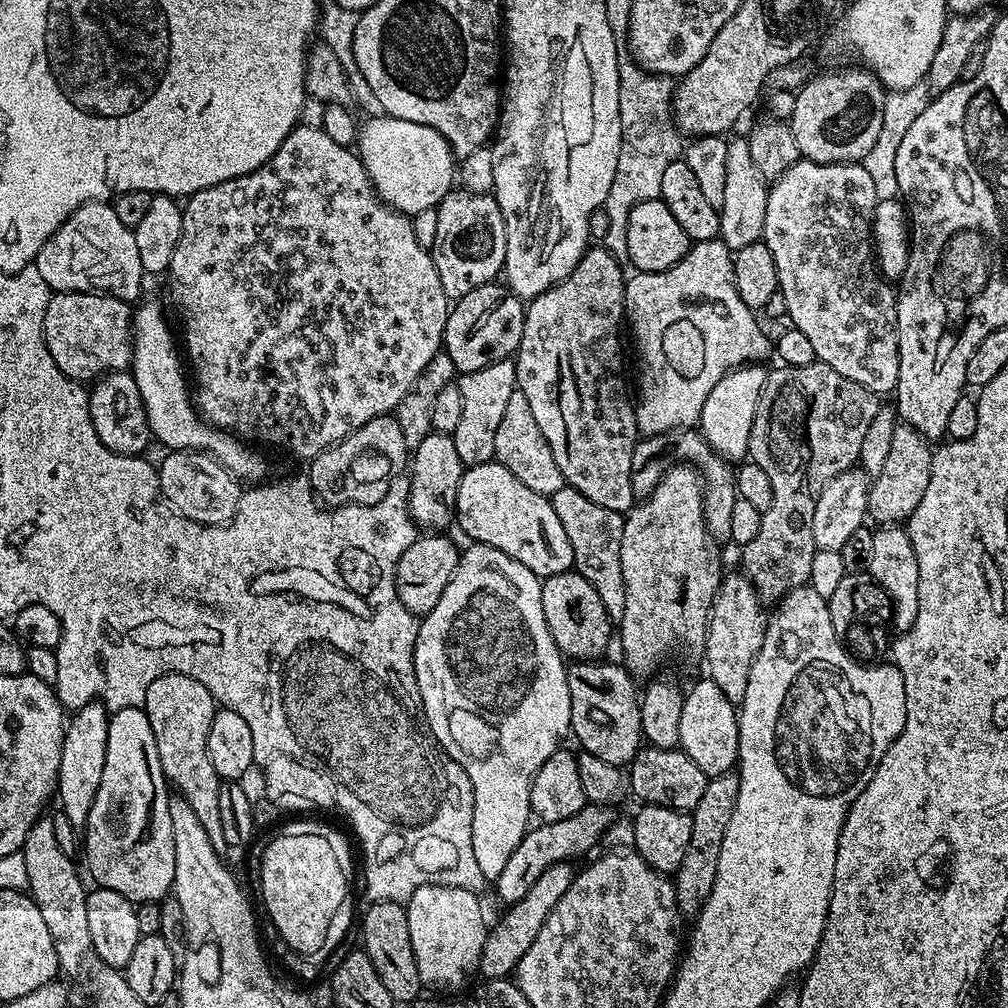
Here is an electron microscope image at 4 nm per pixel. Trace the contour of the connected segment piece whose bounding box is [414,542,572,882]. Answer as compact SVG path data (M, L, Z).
M475 542L469 543L461 551L460 561L450 578L446 582L446 590L442 590L442 598L438 598L438 606L430 610L427 616L420 620L418 638L414 646L414 674L418 682L418 694L420 704L424 707L424 722L428 726L432 739L440 746L440 751L460 764L462 770L470 778L470 786L474 790L474 810L472 811L472 849L474 850L474 862L478 862L478 870L482 870L485 881L494 882L506 862L510 859L522 842L523 836L530 828L533 819L530 806L530 786L534 774L550 758L550 754L561 751L564 735L569 735L572 726L572 711L570 710L570 686L568 685L568 669L565 657L560 655L558 646L546 626L546 618L542 614L542 590L540 589L541 577L534 575L522 562L510 558L510 554L502 554L502 550L494 550L494 546L486 546Z

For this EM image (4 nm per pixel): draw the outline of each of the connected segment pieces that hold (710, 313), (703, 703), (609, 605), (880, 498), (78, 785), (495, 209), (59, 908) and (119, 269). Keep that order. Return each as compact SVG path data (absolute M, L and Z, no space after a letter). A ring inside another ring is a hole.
M698 240L689 247L685 256L674 266L670 266L661 272L636 272L627 277L624 286L624 315L627 327L632 327L632 340L636 343L636 356L640 359L640 400L635 401L636 406L636 431L641 437L662 434L663 432L674 432L677 428L691 428L699 425L702 406L706 406L706 398L718 382L728 372L732 372L749 362L764 362L770 356L770 340L764 337L764 332L760 329L761 321L753 309L738 298L738 290L734 286L734 266L732 258L734 253L724 245L723 240Z
M701 678L692 689L687 689L682 706L680 748L709 778L725 775L737 767L740 758L738 708L728 701L718 686L714 686L712 680Z
M567 486L555 492L550 499L554 514L558 514L562 522L562 530L566 530L566 538L570 538L575 572L582 574L582 578L594 586L598 598L602 598L602 606L606 606L606 614L613 622L619 622L626 611L626 582L622 582L622 526L625 513L606 510L606 506L590 502L586 494Z
M903 422L897 423L894 430L894 438L890 441L890 455L886 457L882 470L871 481L868 490L868 516L871 519L876 519L875 523L877 525L903 525L914 514L914 510L918 510L918 502L922 502L922 494L926 494L926 485L930 482L933 451L933 445L925 440L922 434L918 434L908 424Z
M93 702L75 709L64 730L62 762L58 766L55 795L58 800L60 796L60 808L64 811L69 826L77 830L87 825L90 818L90 806L94 806L98 786L102 783L102 766L106 766L109 715L109 709L103 704Z
M453 190L436 208L438 234L430 249L432 261L442 278L442 290L446 290L449 301L462 299L470 290L491 284L504 271L506 258L506 222L495 195L483 192L474 194Z
M48 819L36 820L34 826L30 826L30 834L26 834L22 851L26 858L27 891L46 921L50 938L54 938L54 954L58 954L61 969L87 969L94 956L90 942L90 925L86 918L88 892L76 873L75 862L64 853L64 848L56 837L55 822Z
M92 200L81 208L73 208L70 218L66 218L66 222L62 222L60 229L42 246L42 250L38 250L34 266L53 292L102 292L129 302L141 299L140 279L146 276L142 258L138 258L135 231L122 226L111 203L103 200Z

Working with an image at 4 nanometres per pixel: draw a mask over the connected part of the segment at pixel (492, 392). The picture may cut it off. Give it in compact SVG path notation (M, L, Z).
M512 358L499 360L490 366L482 366L482 370L465 372L459 377L458 383L462 394L462 418L458 421L458 430L450 433L458 450L458 458L462 458L465 468L491 464L494 460L494 437L498 425L502 423L502 414L510 394L518 391L516 361Z

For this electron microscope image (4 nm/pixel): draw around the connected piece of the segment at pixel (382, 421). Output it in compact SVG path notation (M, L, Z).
M389 414L366 422L366 426L318 454L307 465L306 475L317 501L325 505L341 508L346 503L373 504L388 493L394 478L402 475L409 460L410 449L403 438L402 427L395 415Z

